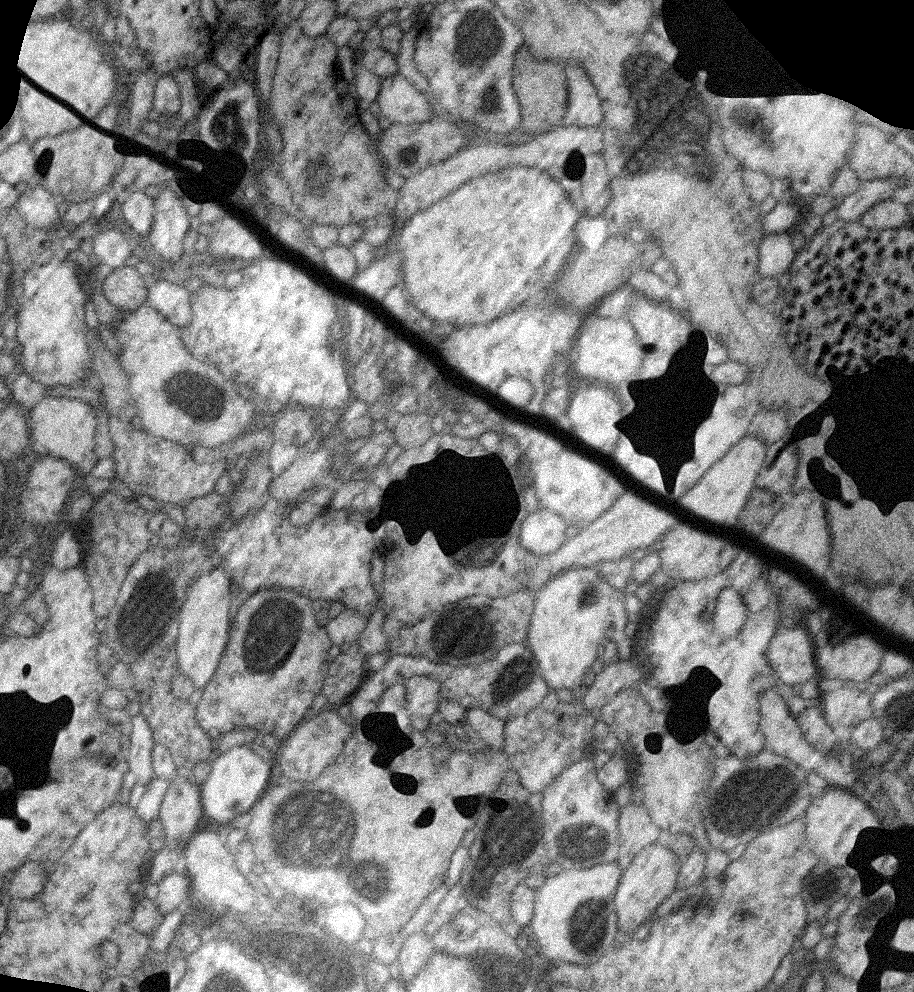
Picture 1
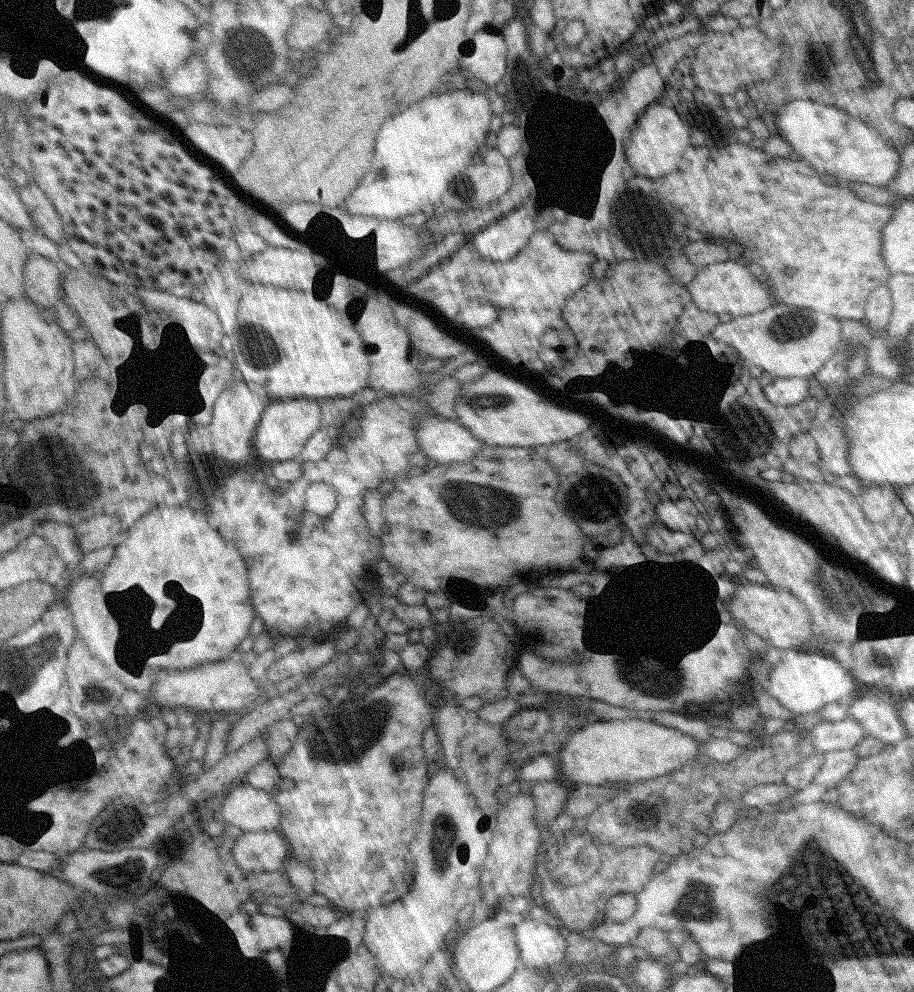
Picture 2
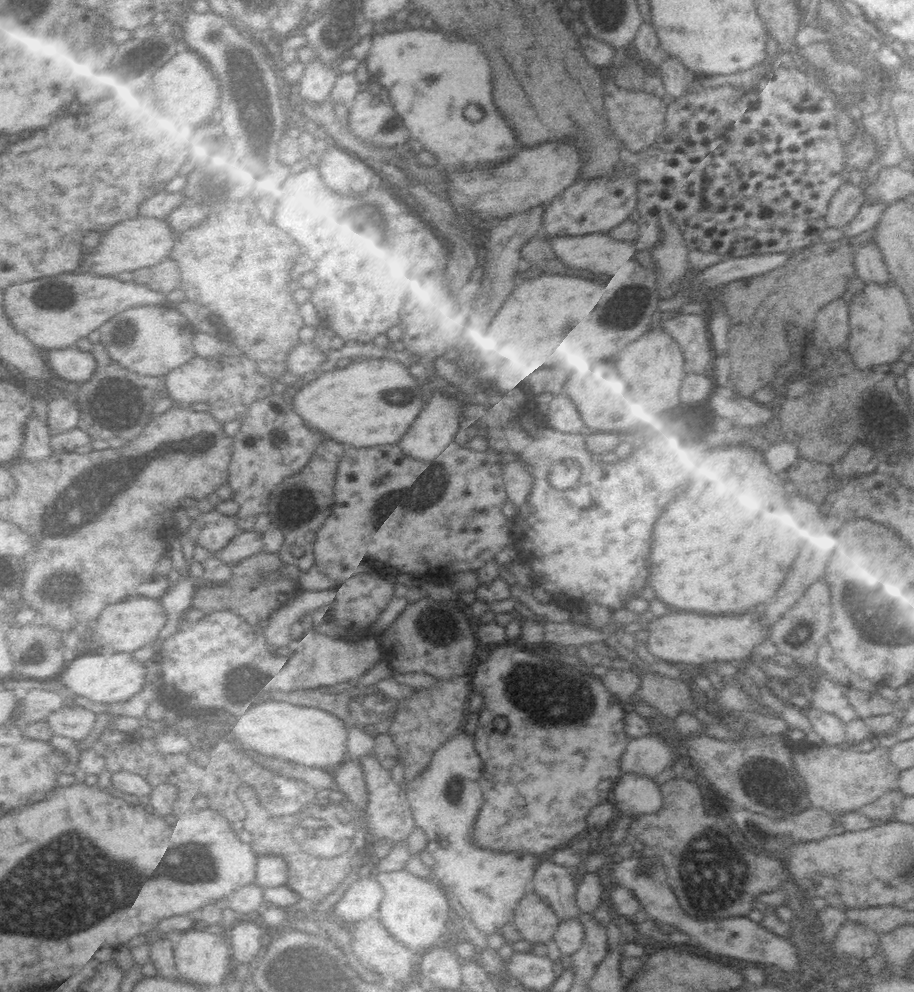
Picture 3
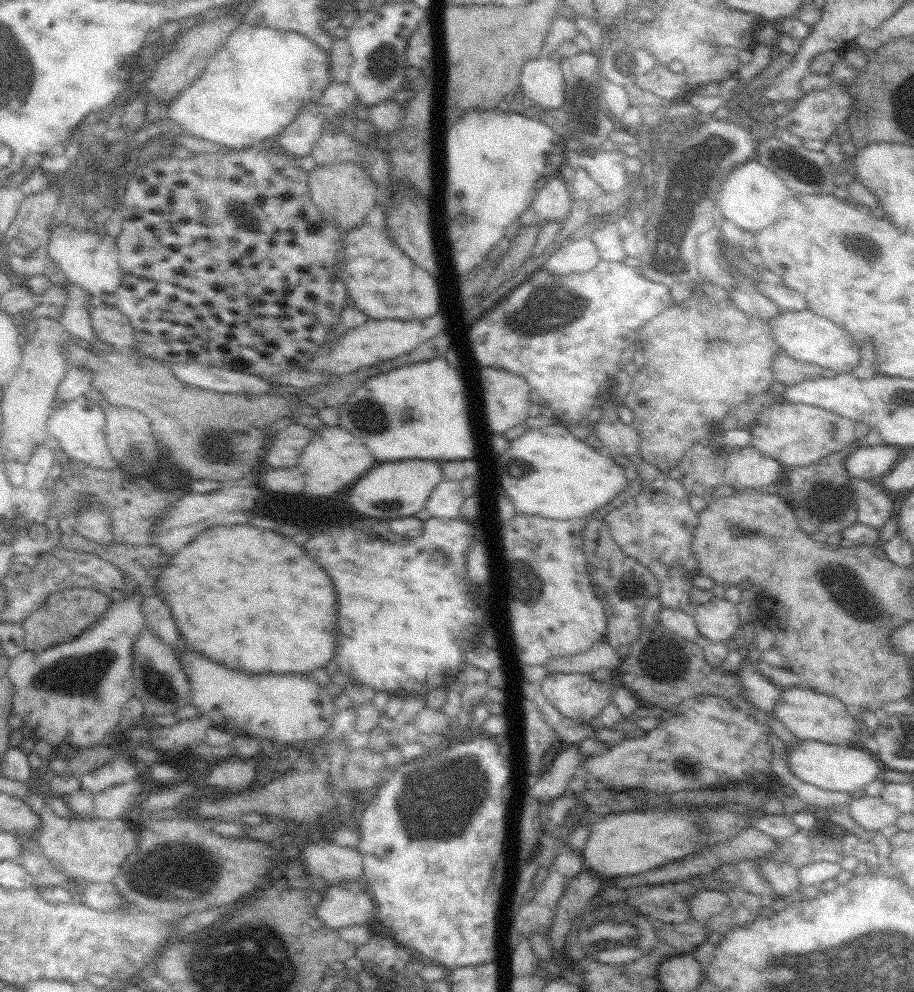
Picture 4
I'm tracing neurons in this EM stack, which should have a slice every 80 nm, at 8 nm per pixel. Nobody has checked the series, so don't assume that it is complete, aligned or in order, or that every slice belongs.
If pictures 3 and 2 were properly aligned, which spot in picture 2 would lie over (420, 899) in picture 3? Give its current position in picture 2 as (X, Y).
(473, 943)

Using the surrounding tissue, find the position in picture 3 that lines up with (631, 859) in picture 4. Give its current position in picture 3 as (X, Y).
(313, 752)

